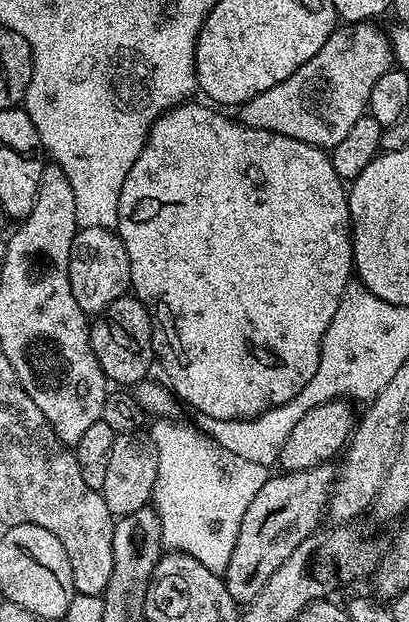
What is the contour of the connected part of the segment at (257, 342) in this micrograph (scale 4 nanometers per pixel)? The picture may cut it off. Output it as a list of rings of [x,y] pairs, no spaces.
[[[187,100],[181,106],[173,106],[151,124],[144,148],[120,188],[116,233],[128,252],[133,297],[146,305],[154,325],[157,365],[166,369],[165,377],[175,395],[185,405],[187,402],[191,411],[206,413],[216,420],[254,418],[288,404],[288,400],[292,400],[292,396],[301,392],[304,384],[316,376],[324,332],[328,332],[328,324],[332,324],[332,316],[336,316],[336,308],[340,308],[340,300],[352,282],[354,244],[350,200],[344,180],[336,168],[332,168],[332,160],[323,147],[304,144],[292,136],[280,136],[271,130],[250,130],[231,115],[230,119],[226,115],[229,113],[194,101]]]

